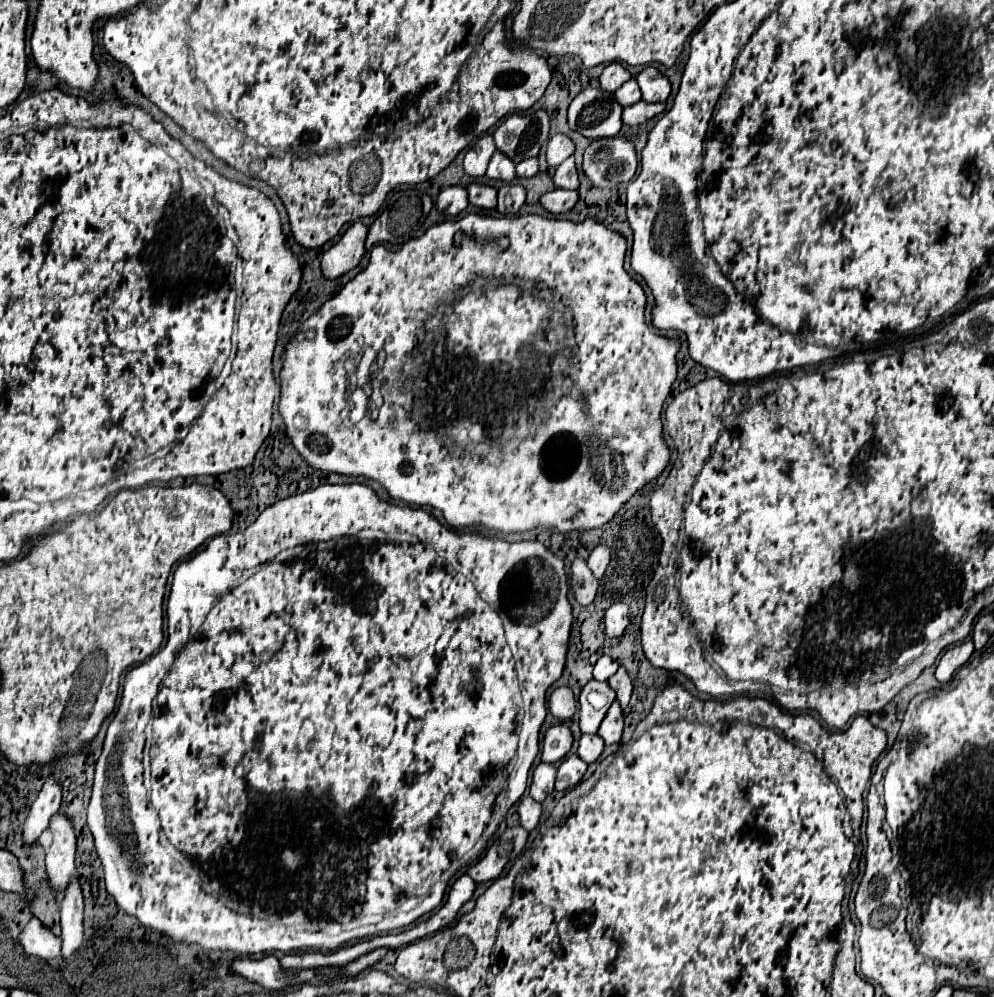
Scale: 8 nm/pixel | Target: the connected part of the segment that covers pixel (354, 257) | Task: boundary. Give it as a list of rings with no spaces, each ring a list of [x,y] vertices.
[[[354,223],[338,243],[334,243],[320,261],[322,275],[326,279],[338,279],[344,273],[358,267],[360,259],[364,257],[364,241],[368,229],[362,223]]]

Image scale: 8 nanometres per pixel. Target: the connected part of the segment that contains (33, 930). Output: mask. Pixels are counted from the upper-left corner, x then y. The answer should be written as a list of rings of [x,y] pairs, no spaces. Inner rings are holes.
[[[30,919],[22,933],[18,935],[20,945],[28,955],[36,955],[40,959],[60,957],[60,937],[56,937],[50,929],[46,929],[38,919]]]

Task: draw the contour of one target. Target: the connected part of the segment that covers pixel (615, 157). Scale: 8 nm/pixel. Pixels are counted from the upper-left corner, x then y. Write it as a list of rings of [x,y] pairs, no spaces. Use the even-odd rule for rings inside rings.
[[[624,137],[596,139],[584,151],[582,171],[594,187],[628,183],[638,167],[634,145]]]

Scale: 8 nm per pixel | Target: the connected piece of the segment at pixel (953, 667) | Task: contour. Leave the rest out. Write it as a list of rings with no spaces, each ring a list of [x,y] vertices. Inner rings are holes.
[[[966,639],[966,641],[962,641],[962,643],[956,643],[954,647],[950,647],[950,649],[942,655],[942,659],[940,659],[938,667],[936,667],[934,677],[936,677],[940,683],[950,681],[952,675],[954,675],[960,667],[964,667],[964,665],[968,663],[972,651],[974,651],[974,645],[972,645],[970,639]]]

